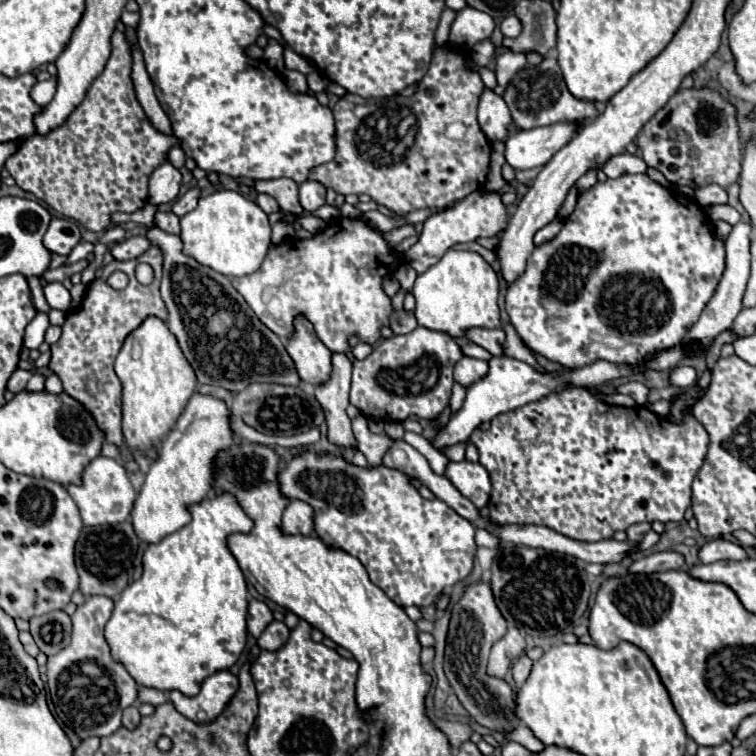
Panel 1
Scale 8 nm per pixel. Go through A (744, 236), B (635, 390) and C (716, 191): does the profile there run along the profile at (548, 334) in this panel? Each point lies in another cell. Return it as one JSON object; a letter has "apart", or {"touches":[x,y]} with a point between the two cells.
{"A":{"touches":[713,293]},"B":"apart","C":{"touches":[698,202]}}

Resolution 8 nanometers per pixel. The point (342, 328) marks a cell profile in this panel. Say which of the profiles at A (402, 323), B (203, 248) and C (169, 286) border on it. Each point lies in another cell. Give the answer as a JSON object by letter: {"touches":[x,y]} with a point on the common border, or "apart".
{"A":{"touches":[388,317]},"B":{"touches":[257,269]},"C":{"touches":[254,311]}}

